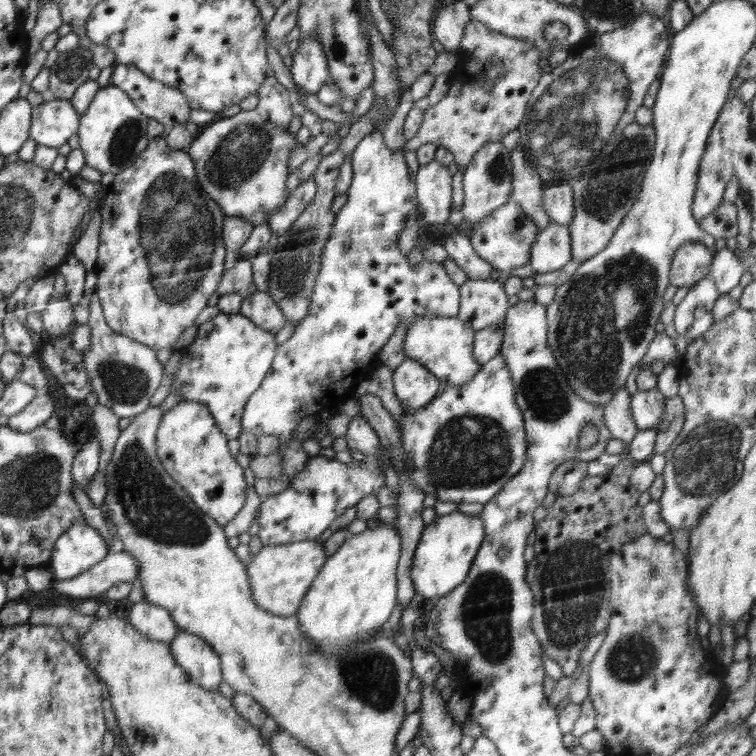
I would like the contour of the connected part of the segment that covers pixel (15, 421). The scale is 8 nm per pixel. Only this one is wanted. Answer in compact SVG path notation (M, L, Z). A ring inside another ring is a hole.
M45 391L38 393L35 399L18 414L9 417L8 426L18 432L30 432L52 416L54 400Z

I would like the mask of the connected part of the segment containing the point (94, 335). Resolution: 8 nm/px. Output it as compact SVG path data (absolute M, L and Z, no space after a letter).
M96 296L90 298L87 325L91 328L91 346L83 356L84 369L90 379L89 386L98 397L97 402L110 408L120 419L142 414L149 408L150 398L162 381L163 365L157 352L112 329L103 316L102 302Z

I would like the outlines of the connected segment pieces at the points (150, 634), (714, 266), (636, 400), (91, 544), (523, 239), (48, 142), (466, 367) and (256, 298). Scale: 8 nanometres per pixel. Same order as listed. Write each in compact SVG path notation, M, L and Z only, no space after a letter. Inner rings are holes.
M145 599L133 604L129 621L140 634L168 646L180 631L172 615L165 608L150 604Z
M727 247L720 252L716 252L711 263L709 276L720 295L730 292L732 288L739 284L744 274L741 262L737 259L734 252Z
M657 388L631 396L630 412L638 430L653 428L664 414L665 398Z
M80 518L59 536L50 563L56 580L68 580L90 570L108 554L102 533Z
M511 198L496 208L487 219L470 225L470 243L476 255L500 271L509 271L529 264L530 252L540 232L534 221Z
M69 99L32 105L31 136L38 145L59 148L78 133L81 118Z
M422 316L416 319L411 324L411 327L407 328L403 350L406 359L420 362L439 381L446 381L450 386L460 386L462 384L468 384L468 380L472 380L476 374L480 373L482 368L480 362L472 354L474 337L475 330L470 325L462 322L458 317Z
M264 292L247 294L241 304L239 314L275 335L286 323L280 308Z

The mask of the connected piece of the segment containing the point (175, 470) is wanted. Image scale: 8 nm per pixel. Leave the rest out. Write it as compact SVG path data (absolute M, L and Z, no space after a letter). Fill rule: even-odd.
M195 400L178 403L162 415L155 439L164 470L188 493L200 511L221 527L234 520L247 497L244 468L230 455L228 437L216 426L209 408Z

